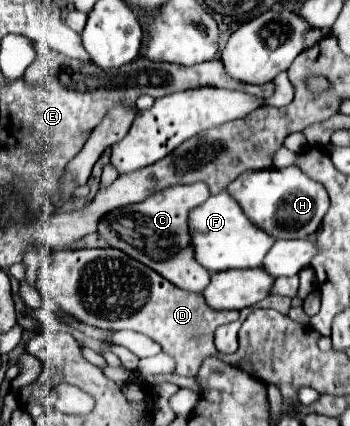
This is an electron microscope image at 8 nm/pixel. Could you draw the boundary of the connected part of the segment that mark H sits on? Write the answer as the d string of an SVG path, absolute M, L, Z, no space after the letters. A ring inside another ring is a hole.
M298 167L244 171L244 175L238 175L226 191L234 197L244 215L274 239L306 239L314 235L330 205L324 187L308 179Z

